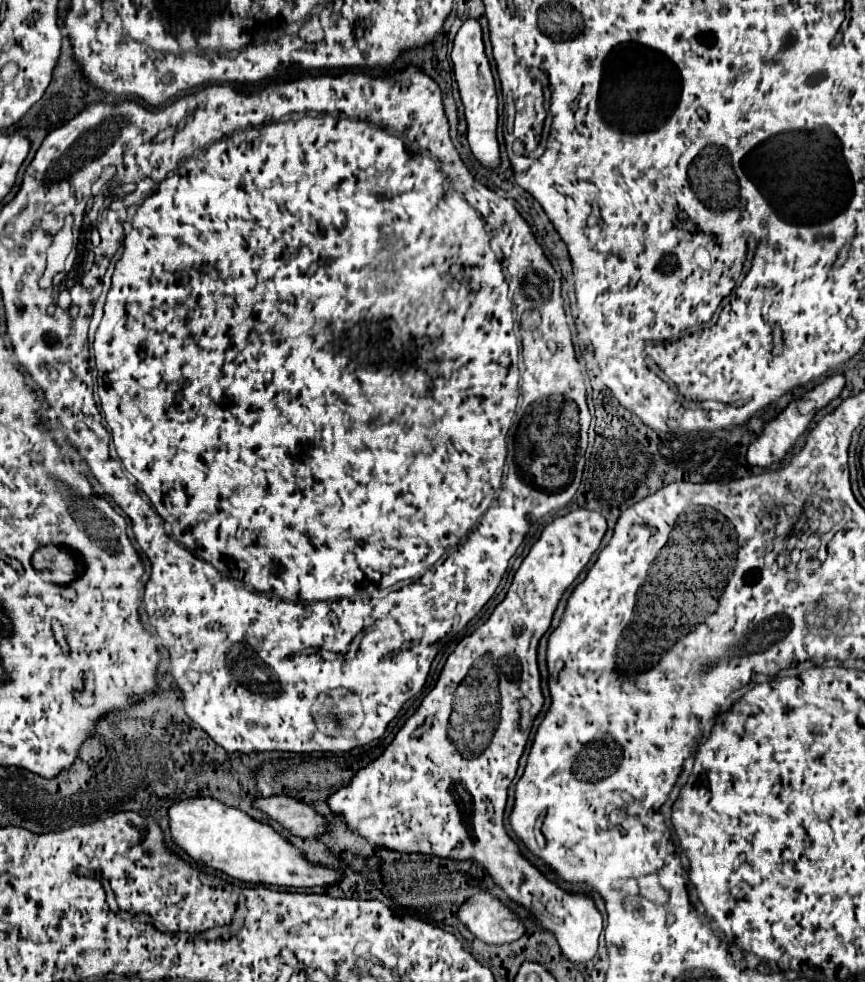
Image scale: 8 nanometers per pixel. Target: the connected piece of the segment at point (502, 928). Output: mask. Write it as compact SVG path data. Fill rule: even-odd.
M479 893L467 899L459 907L457 917L479 941L489 945L511 943L525 933L525 925L489 893Z

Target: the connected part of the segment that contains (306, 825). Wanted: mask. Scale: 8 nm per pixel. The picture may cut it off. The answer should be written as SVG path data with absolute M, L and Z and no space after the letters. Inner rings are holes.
M273 795L273 797L257 797L253 799L253 809L263 811L273 821L283 825L291 835L297 837L317 837L325 831L325 821L319 817L313 809L309 809L305 803L295 801L285 795Z

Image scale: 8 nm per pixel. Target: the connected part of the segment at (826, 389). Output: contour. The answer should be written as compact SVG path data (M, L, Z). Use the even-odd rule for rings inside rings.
M837 373L837 375L829 377L827 381L823 381L821 385L817 385L817 387L811 391L811 395L815 397L815 401L817 401L819 405L829 405L835 397L841 395L843 387L845 387L845 377L843 377L841 373Z

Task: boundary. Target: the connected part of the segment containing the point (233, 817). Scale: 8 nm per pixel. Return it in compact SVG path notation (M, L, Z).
M193 797L173 803L167 809L169 831L173 843L193 861L219 869L243 883L269 883L283 887L315 887L331 885L341 879L325 867L311 865L297 847L285 841L271 825L251 819L247 813L227 807L211 797Z

